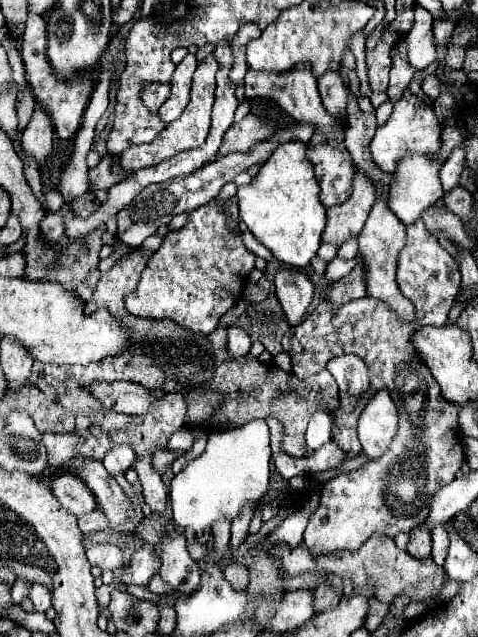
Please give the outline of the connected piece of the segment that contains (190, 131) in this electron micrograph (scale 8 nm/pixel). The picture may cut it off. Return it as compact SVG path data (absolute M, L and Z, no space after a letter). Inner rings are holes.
M210 54L196 68L196 74L192 78L190 104L186 106L186 110L182 112L182 116L178 120L174 120L170 126L166 126L158 134L158 138L154 142L140 144L140 146L130 146L128 150L124 150L120 154L120 166L124 170L138 170L138 168L146 168L146 166L156 166L156 164L160 164L160 162L176 156L178 152L198 148L198 146L202 146L206 142L206 136L208 136L208 130L210 130L210 122L212 122L212 106L214 106L214 90L216 90L214 76L216 76L216 72L218 72L218 62Z

